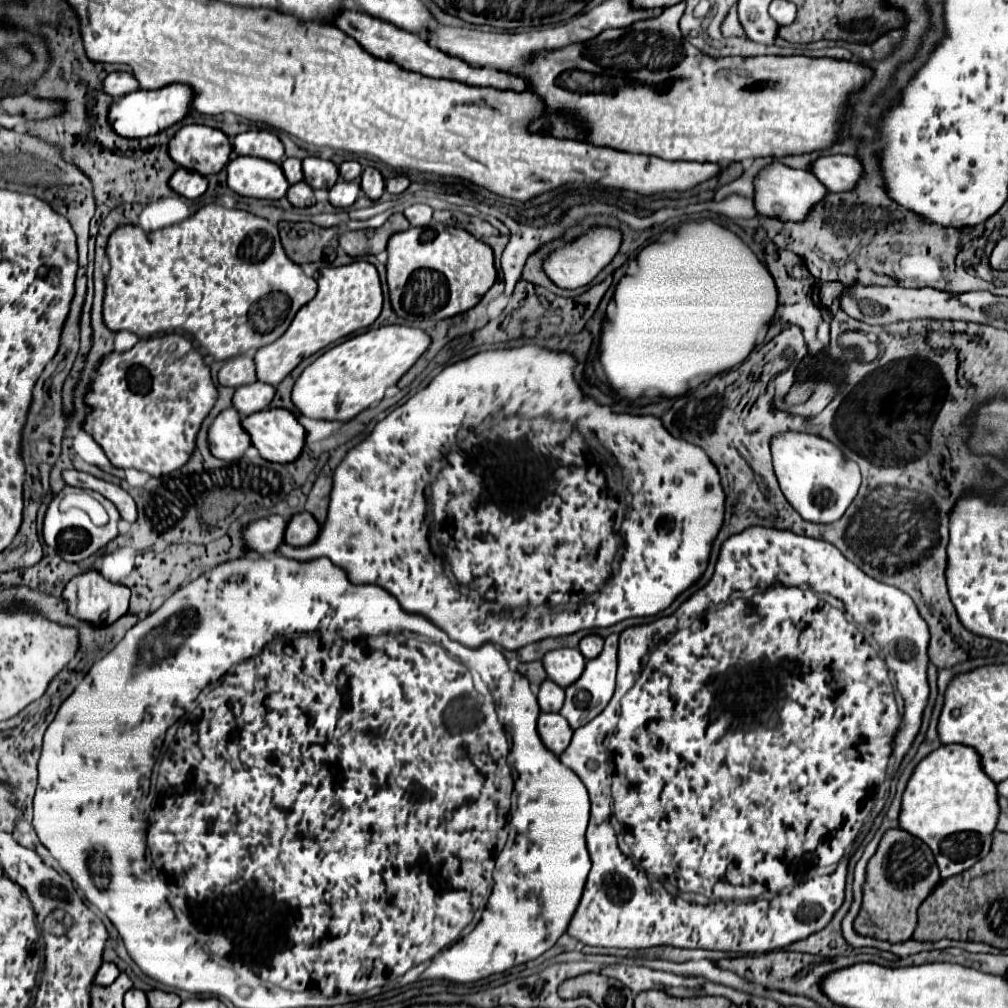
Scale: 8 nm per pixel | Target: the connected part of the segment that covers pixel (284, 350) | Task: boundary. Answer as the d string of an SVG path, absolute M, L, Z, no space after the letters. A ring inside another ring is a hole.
M355 261L343 267L319 269L313 277L319 285L317 295L297 311L289 329L275 343L269 343L255 353L257 379L263 383L269 383L273 387L279 385L305 357L329 347L341 337L369 327L381 313L381 281L377 269L369 261Z

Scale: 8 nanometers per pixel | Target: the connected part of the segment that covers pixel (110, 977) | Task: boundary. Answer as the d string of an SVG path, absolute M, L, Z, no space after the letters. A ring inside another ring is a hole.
M103 963L95 975L95 985L101 985L101 987L107 987L111 985L115 979L119 977L119 969L115 963Z

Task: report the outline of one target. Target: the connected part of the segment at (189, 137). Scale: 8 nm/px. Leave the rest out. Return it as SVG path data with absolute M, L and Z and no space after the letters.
M185 125L171 139L171 159L185 169L201 175L219 173L233 151L229 137L215 127L207 125Z

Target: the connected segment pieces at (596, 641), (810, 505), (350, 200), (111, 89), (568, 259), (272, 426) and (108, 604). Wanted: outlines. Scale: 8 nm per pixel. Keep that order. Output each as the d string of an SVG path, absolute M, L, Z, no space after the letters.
M585 635L581 641L579 641L579 651L585 655L585 659L593 659L601 653L603 649L603 637L599 635Z
M783 433L777 435L771 445L775 475L779 479L783 495L793 505L793 509L803 519L813 523L833 523L841 519L859 491L859 467L853 461L845 459L839 447L817 435Z
M339 179L335 187L329 189L329 203L333 207L351 207L357 199L359 183L357 181L343 181Z
M111 73L107 75L103 89L113 97L123 97L127 93L133 93L139 89L139 81L131 73Z
M593 229L587 235L583 235L581 239L577 239L575 243L569 243L557 251L553 251L549 255L549 259L545 261L543 269L547 273L547 277L565 289L575 289L575 287L583 287L587 283L593 281L593 277L607 265L611 263L611 259L615 257L615 253L619 251L619 243L621 243L621 233L615 229Z
M267 409L249 415L243 419L243 429L267 461L291 463L305 445L305 429L287 409Z
M87 571L83 575L73 577L67 583L67 587L63 591L63 601L65 601L69 615L73 615L81 621L103 621L103 627L109 627L111 623L115 623L119 617L123 617L127 613L129 595L131 593L125 585L111 583L111 581L103 579L103 575L97 571Z

